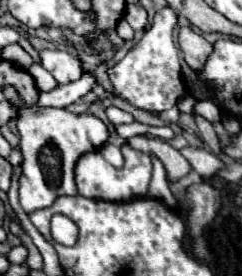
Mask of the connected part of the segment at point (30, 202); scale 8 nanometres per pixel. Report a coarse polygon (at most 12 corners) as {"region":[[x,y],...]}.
{"region":[[61,108],[19,110],[21,208],[77,196],[75,164],[107,126]]}

